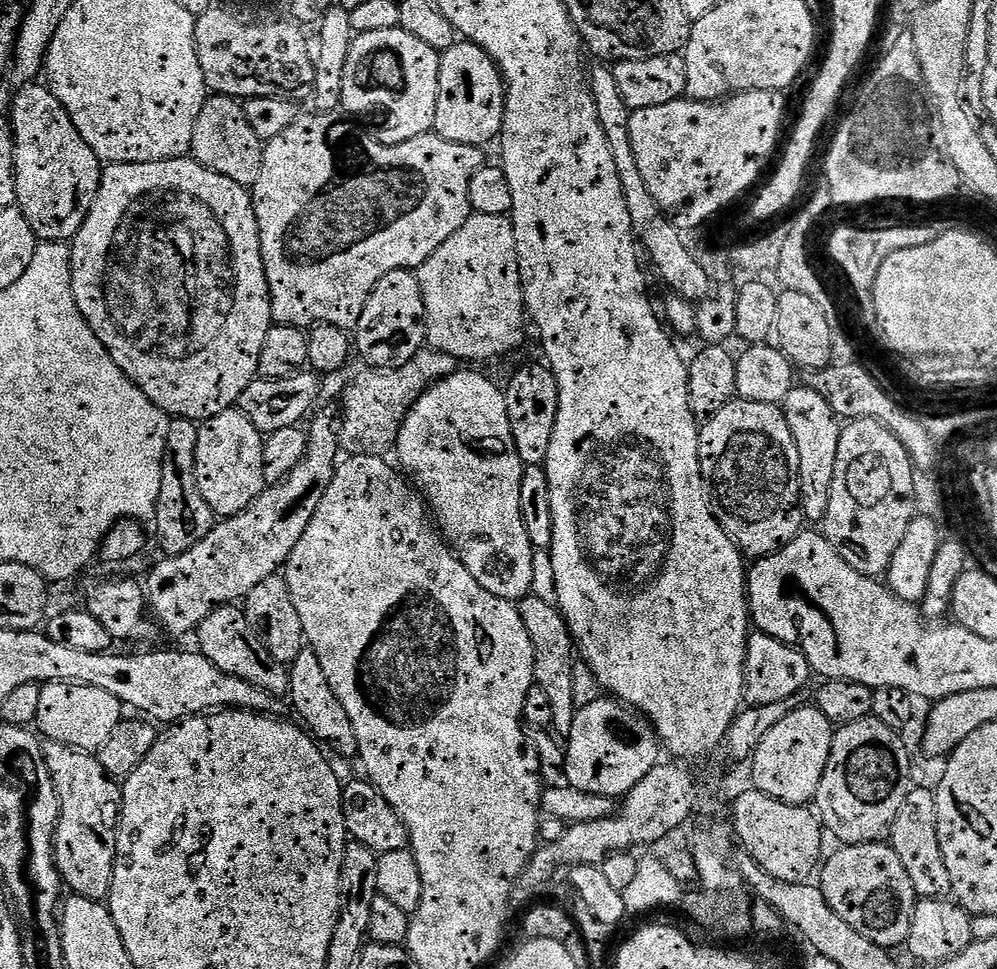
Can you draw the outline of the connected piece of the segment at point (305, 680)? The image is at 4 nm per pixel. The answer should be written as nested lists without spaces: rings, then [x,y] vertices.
[[[299,649],[291,661],[292,668],[288,670],[288,692],[292,704],[301,717],[301,723],[309,730],[309,733],[321,743],[330,744],[342,757],[355,759],[359,755],[357,738],[354,734],[353,724],[349,720],[346,710],[338,702],[329,685],[328,679],[322,674],[322,668],[317,656],[310,650]]]

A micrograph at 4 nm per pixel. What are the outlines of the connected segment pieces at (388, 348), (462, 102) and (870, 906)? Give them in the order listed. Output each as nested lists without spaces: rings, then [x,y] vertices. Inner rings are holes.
[[[411,268],[390,270],[374,286],[362,310],[362,318],[354,329],[355,351],[358,356],[360,352],[369,368],[395,368],[422,351],[427,338],[428,319],[419,275]]]
[[[475,42],[456,43],[449,43],[440,57],[440,73],[438,74],[440,93],[434,114],[434,132],[435,135],[446,138],[450,142],[484,146],[487,140],[495,141],[504,127],[504,97],[506,95],[504,77],[496,61],[479,44]]]
[[[888,842],[850,844],[837,849],[818,872],[818,885],[826,902],[843,922],[872,942],[889,950],[895,949],[895,944],[903,945],[912,931],[918,889],[910,882],[902,858]]]

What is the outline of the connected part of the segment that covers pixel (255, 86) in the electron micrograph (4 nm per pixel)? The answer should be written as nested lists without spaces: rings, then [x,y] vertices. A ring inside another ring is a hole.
[[[209,6],[196,16],[196,53],[204,81],[213,93],[233,98],[283,96],[297,98],[316,87],[316,60],[308,49],[308,40],[295,19],[283,20],[272,12],[255,12],[252,8],[215,8]]]

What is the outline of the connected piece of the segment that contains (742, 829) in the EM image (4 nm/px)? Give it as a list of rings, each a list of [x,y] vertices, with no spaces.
[[[776,803],[776,808],[768,808],[764,816],[756,818],[756,812],[752,816],[740,812],[738,816],[730,816],[732,827],[740,836],[740,842],[746,845],[749,854],[756,860],[757,865],[774,878],[784,882],[798,883],[807,881],[808,876],[817,871],[821,863],[820,856],[820,832],[822,825],[815,815],[804,806]]]

